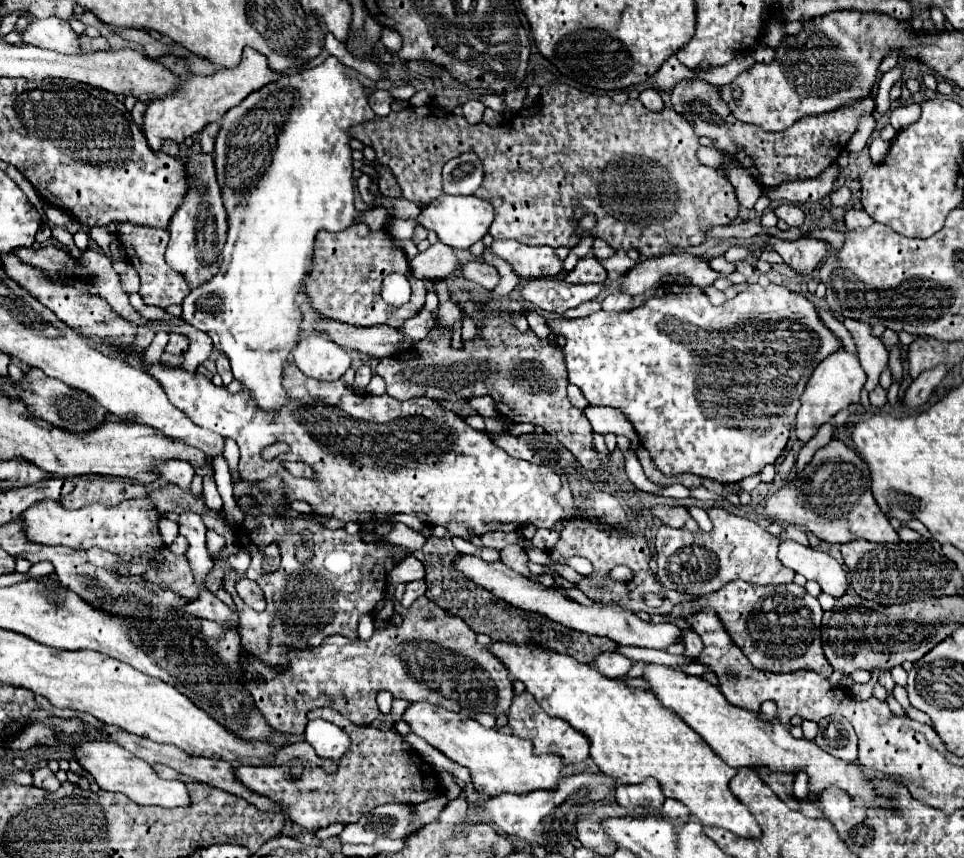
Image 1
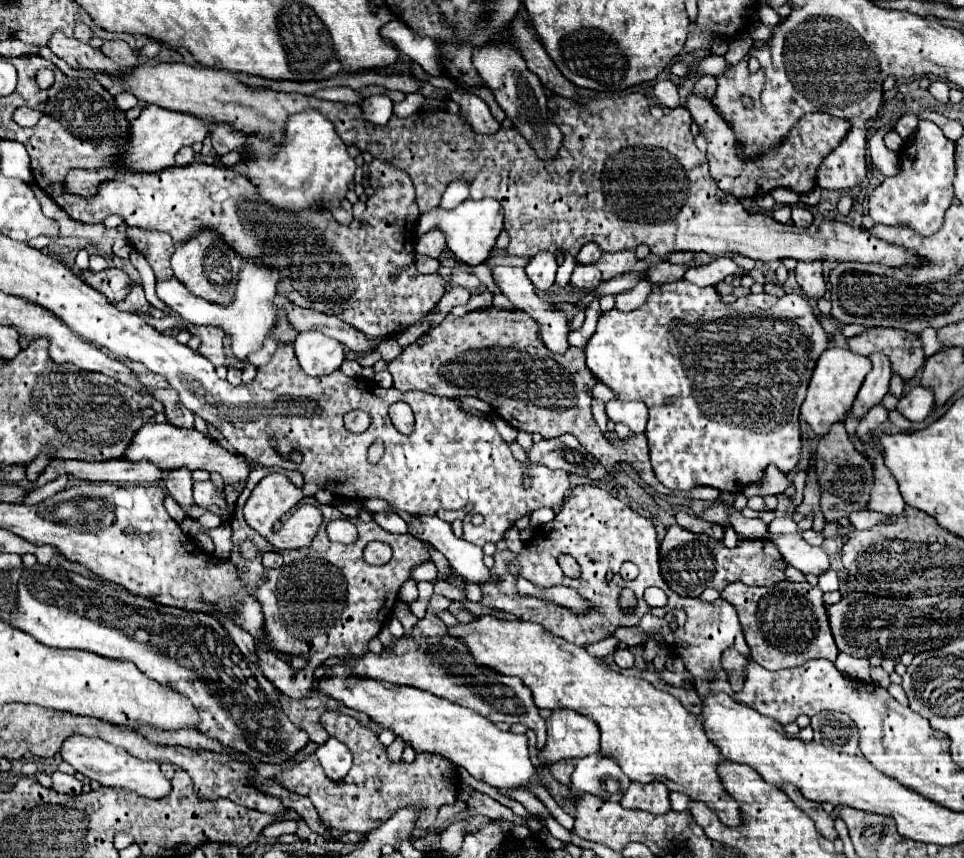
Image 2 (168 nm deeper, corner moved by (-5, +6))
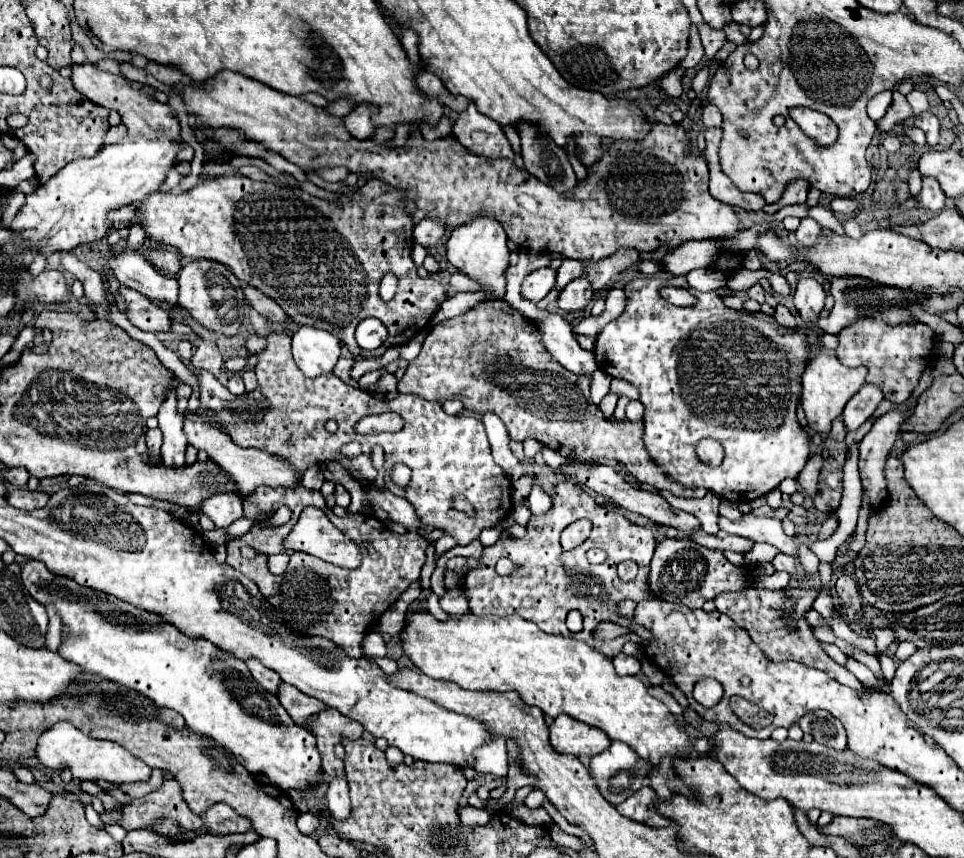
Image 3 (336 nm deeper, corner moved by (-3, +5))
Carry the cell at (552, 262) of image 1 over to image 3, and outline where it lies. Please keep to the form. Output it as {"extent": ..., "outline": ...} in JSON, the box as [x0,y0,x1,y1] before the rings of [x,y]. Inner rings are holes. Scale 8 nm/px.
{"extent":[521,268,555,302],"outline":[[[539,268],[525,278],[521,290],[523,290],[525,298],[529,298],[531,302],[539,302],[549,294],[549,290],[553,286],[555,286],[555,270],[553,268]]]}

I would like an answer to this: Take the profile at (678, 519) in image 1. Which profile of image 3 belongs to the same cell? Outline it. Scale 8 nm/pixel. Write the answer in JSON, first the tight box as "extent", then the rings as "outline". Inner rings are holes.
{"extent":[689,530,753,554],"outline":[[[695,530],[695,532],[691,532],[689,538],[695,540],[697,544],[701,544],[701,546],[707,546],[711,550],[721,550],[721,552],[723,550],[733,550],[733,552],[745,554],[753,546],[753,542],[749,542],[749,540],[741,538],[741,536],[735,536],[735,534],[725,534],[723,530],[719,530],[717,536],[705,534],[703,530]]]}

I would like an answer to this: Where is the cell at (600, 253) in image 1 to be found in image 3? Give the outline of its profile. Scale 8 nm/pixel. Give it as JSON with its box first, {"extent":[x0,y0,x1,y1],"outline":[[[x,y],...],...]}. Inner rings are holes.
{"extent":[557,258,583,290],"outline":[[[563,258],[563,264],[557,270],[557,290],[563,290],[571,280],[579,276],[583,276],[583,262],[573,258]]]}

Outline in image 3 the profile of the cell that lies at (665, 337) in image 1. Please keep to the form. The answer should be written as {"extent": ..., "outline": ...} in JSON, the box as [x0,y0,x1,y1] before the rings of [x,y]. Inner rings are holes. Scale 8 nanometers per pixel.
{"extent":[595,276,809,502],"outline":[[[641,276],[635,278],[631,282],[625,284],[625,294],[629,298],[629,304],[625,308],[625,312],[613,320],[611,324],[607,324],[595,342],[595,360],[599,364],[601,370],[605,370],[605,374],[609,374],[611,378],[621,378],[627,380],[629,384],[633,384],[639,390],[639,402],[645,406],[645,434],[643,434],[643,442],[645,448],[649,452],[649,456],[653,458],[653,462],[669,476],[673,478],[677,484],[685,486],[685,488],[705,488],[713,494],[717,494],[719,498],[725,498],[729,502],[751,502],[759,496],[765,496],[767,492],[775,490],[779,486],[781,480],[785,478],[797,478],[797,474],[803,470],[807,458],[809,458],[809,436],[805,434],[805,430],[799,426],[795,410],[801,398],[801,376],[805,372],[807,366],[807,356],[809,356],[809,342],[807,336],[799,330],[799,328],[785,328],[781,326],[775,316],[763,314],[759,312],[747,312],[747,310],[731,310],[723,304],[723,300],[717,296],[717,292],[697,292],[697,290],[689,290],[697,302],[693,306],[687,308],[679,308],[669,304],[663,296],[661,296],[661,288],[667,286],[667,278],[657,278],[657,276]],[[703,438],[715,438],[723,448],[725,448],[725,458],[721,462],[721,466],[711,468],[707,464],[703,464],[697,458],[695,446],[699,440]]]}

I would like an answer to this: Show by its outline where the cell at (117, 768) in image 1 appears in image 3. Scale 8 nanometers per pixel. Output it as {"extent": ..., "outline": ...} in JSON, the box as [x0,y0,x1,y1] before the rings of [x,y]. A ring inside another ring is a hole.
{"extent":[37,722,151,784],"outline":[[[57,722],[57,726],[49,728],[37,744],[37,758],[47,768],[69,768],[73,778],[77,780],[105,780],[111,784],[129,784],[129,782],[147,782],[151,778],[151,768],[133,758],[123,746],[109,740],[95,740],[85,736],[81,730],[71,724]]]}

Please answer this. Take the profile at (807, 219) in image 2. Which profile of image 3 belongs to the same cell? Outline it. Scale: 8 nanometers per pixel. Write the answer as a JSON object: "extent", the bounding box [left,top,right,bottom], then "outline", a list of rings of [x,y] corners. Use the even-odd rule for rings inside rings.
{"extent":[795,216,821,246],"outline":[[[809,216],[801,218],[801,224],[795,230],[795,238],[797,238],[797,242],[801,246],[811,246],[817,240],[819,234],[821,234],[821,226],[813,218],[809,218]]]}

